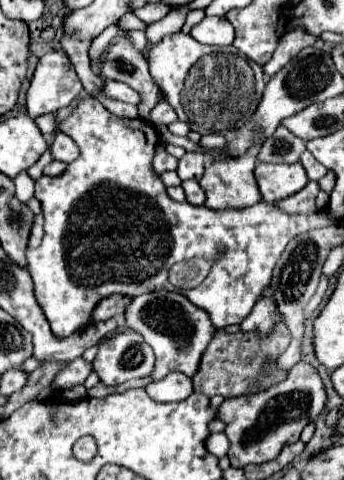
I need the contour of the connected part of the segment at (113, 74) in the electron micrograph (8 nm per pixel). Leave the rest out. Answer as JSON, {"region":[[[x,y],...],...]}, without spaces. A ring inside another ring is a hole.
{"region":[[[124,36],[116,44],[110,46],[108,54],[102,60],[100,74],[108,80],[118,80],[128,84],[140,94],[138,104],[138,116],[148,120],[148,114],[152,106],[160,100],[160,88],[148,74],[148,64],[142,58],[142,54],[132,46],[130,38]]]}

